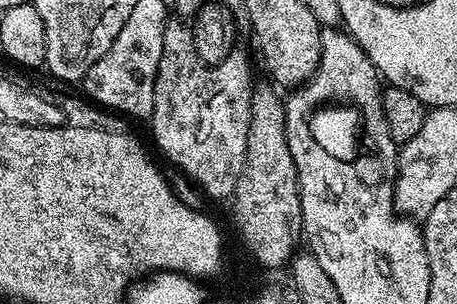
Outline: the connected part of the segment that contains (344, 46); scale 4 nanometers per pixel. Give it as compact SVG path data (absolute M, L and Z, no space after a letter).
M326 28L322 31L322 59L311 76L310 81L303 82L301 86L291 89L285 99L286 114L308 114L310 106L328 100L338 98L344 106L362 106L360 110L366 118L370 118L368 130L372 126L372 138L380 144L380 150L386 146L384 142L394 142L388 132L388 124L384 120L384 108L382 107L383 83L380 81L378 69L368 60L368 56L358 43L342 28Z

